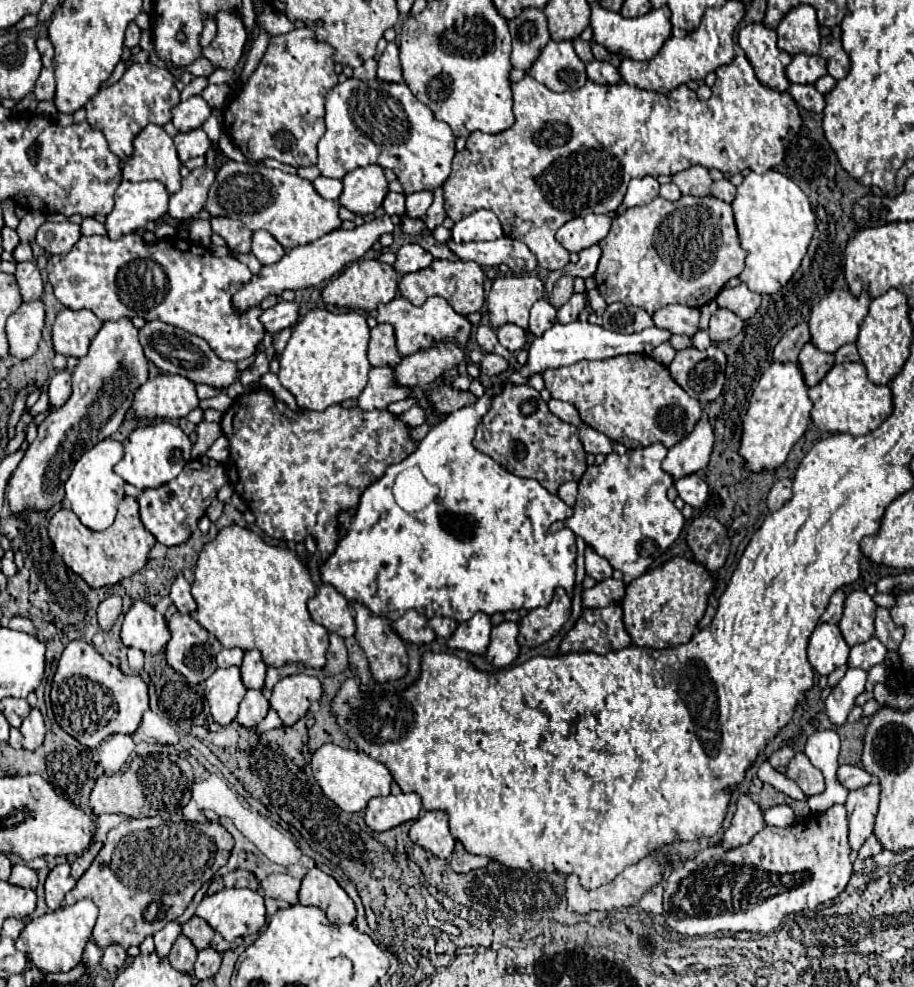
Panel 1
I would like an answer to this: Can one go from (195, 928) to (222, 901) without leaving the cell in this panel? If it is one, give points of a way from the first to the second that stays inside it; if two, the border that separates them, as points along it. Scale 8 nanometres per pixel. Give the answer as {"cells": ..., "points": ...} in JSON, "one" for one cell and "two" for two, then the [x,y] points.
{"cells":"two","points":[[197,915],[200,919],[204,919],[214,931],[217,931],[218,937]]}

